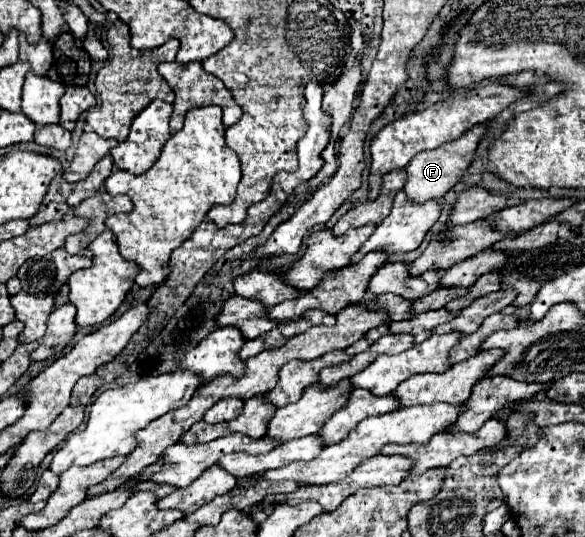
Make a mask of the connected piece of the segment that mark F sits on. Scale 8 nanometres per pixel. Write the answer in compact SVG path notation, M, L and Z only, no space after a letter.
M480 124L480 126L474 126L468 132L464 132L454 142L448 142L448 144L436 148L436 150L426 150L426 152L416 154L412 158L412 162L406 166L408 180L406 180L404 192L408 194L408 198L414 200L414 202L426 202L426 200L432 200L432 198L440 200L462 178L466 168L472 164L474 152L476 152L478 142L484 136L484 132L486 132L486 124Z

